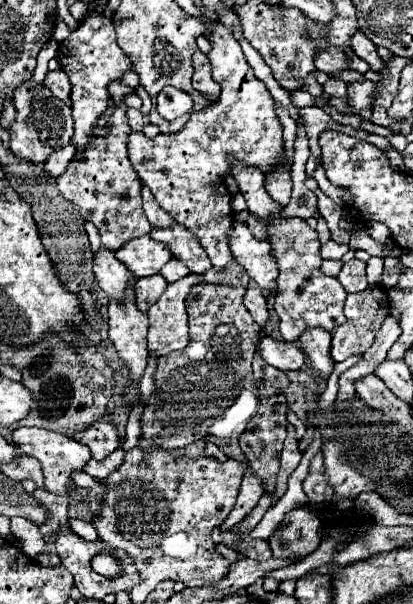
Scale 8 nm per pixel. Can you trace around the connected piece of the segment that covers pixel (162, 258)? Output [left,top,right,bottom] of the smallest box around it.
[116,237,172,277]

